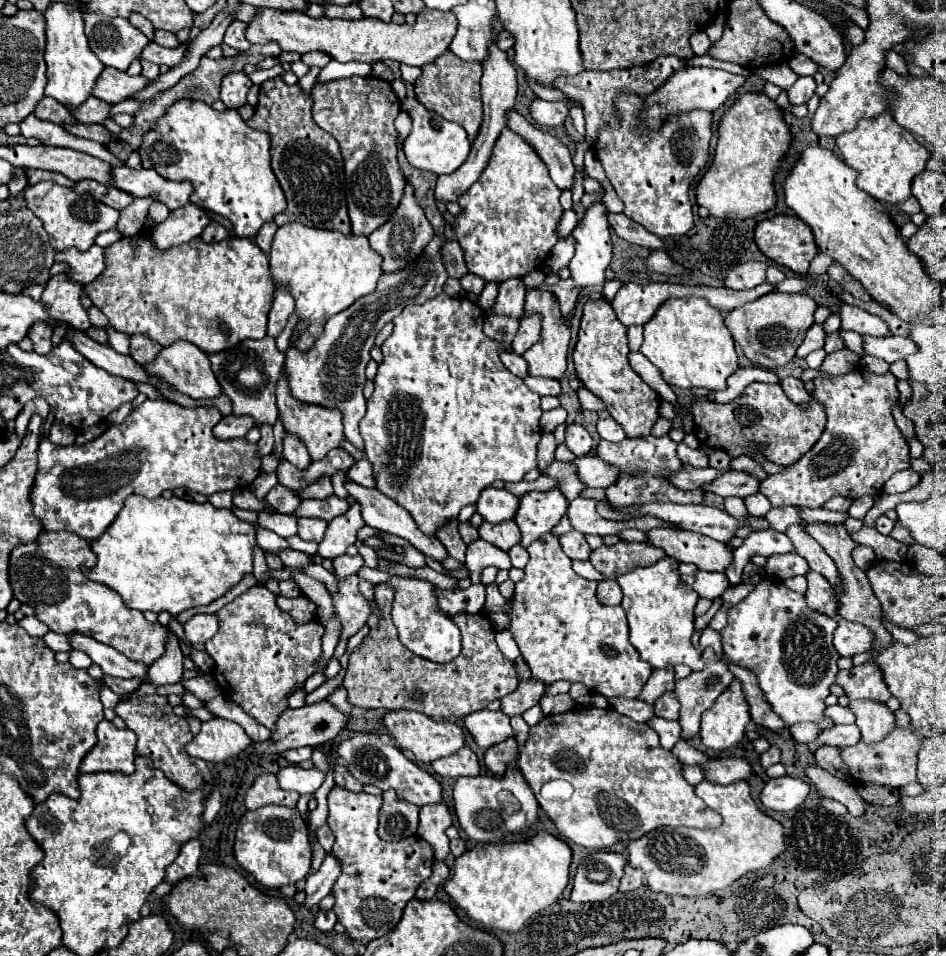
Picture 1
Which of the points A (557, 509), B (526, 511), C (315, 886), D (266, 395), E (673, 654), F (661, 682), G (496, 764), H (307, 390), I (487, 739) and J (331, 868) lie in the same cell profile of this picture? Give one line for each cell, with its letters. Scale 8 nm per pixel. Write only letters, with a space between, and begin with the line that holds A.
A B
C J
D
E
F
G
H
I

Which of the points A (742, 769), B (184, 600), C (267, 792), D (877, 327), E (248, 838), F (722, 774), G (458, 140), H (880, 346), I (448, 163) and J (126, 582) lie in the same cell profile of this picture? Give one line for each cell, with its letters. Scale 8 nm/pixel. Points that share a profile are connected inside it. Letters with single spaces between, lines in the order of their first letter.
A F
B J
C
D
E
G I
H

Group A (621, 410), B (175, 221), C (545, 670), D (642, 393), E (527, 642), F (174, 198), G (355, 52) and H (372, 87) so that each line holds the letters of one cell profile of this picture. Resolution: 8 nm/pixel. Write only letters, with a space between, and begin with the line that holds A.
A D
B
C E
F
G
H

